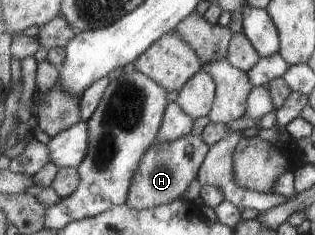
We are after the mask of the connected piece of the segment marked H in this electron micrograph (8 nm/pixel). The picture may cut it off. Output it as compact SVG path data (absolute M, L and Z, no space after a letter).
M187 135L169 141L169 143L153 143L143 157L138 172L131 181L130 194L127 195L126 205L132 209L148 209L159 205L175 202L187 192L187 187L198 178L198 173L210 153L210 145L201 136Z

